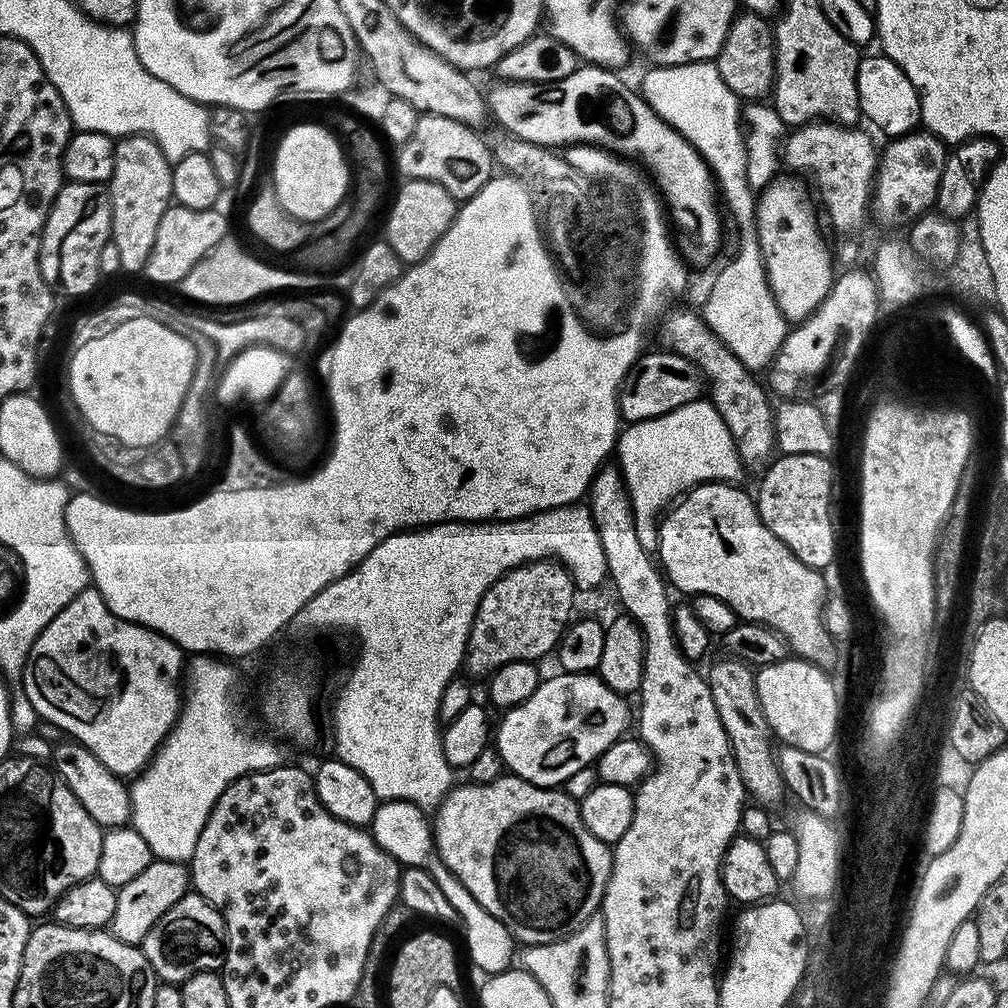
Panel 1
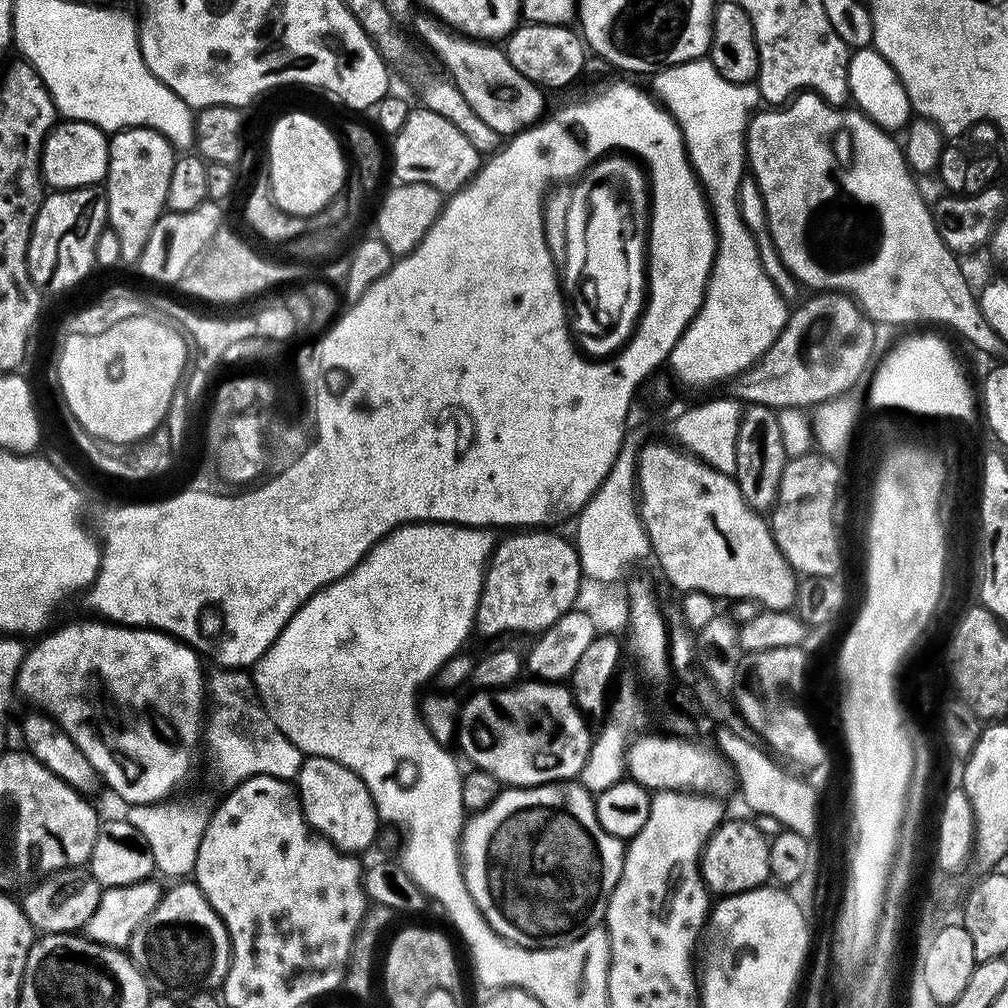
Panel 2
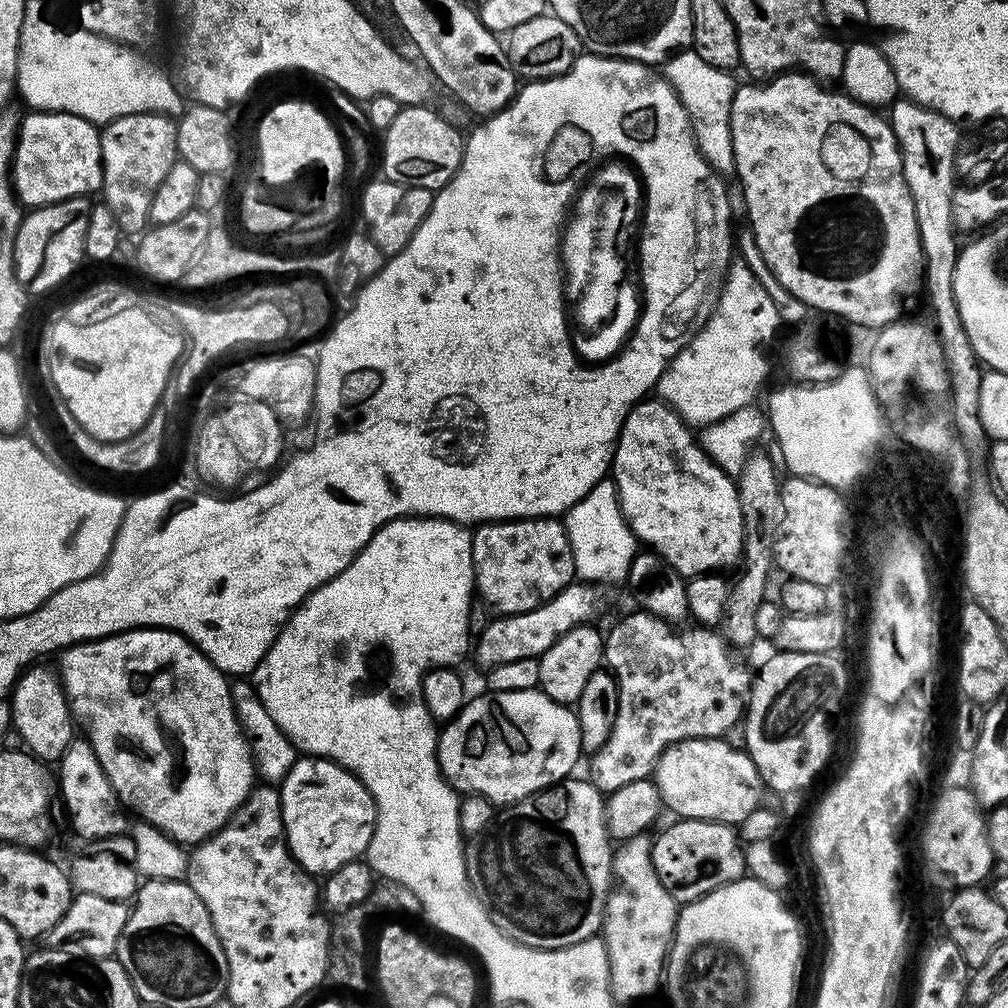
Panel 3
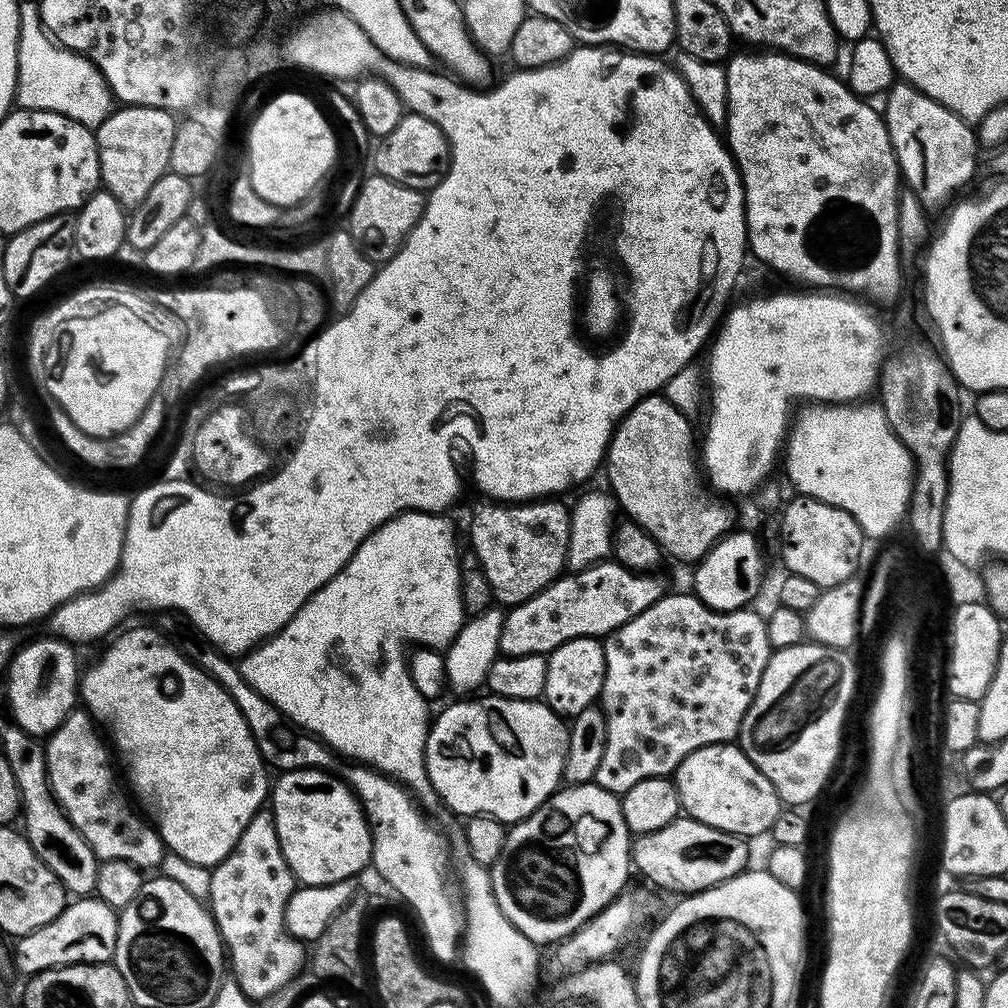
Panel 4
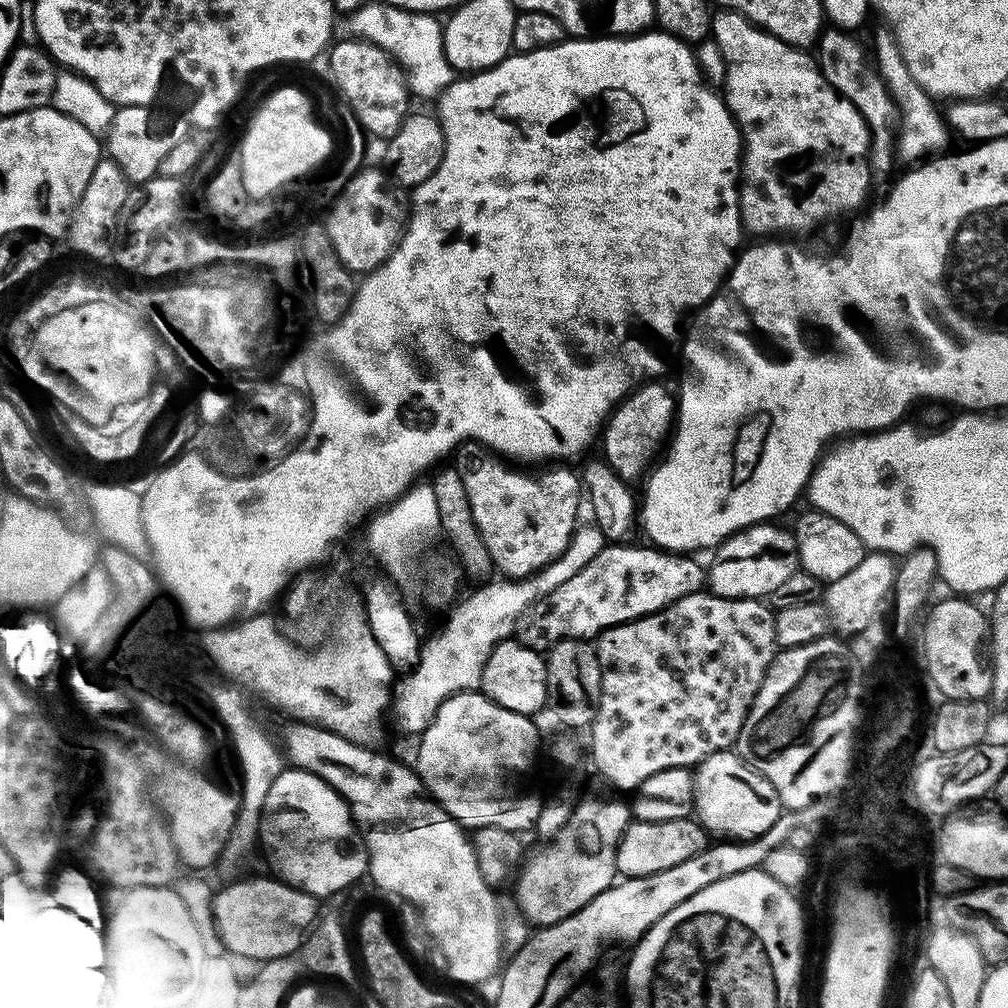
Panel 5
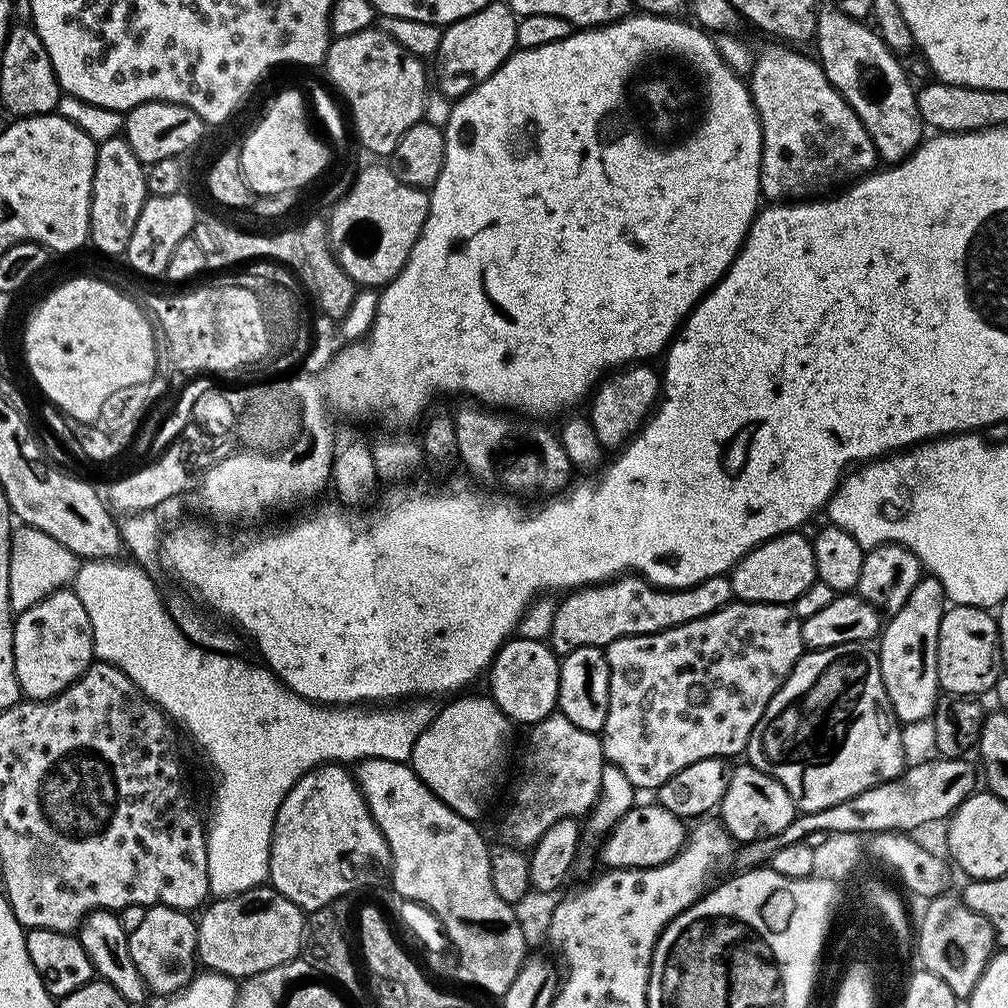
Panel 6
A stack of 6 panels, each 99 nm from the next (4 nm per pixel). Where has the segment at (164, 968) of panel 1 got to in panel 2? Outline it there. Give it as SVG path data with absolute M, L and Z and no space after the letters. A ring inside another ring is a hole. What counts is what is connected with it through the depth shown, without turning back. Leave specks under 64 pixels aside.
M176 882L172 889L165 891L160 897L158 906L134 930L127 946L127 953L138 966L138 970L148 980L149 985L159 995L183 998L194 992L212 992L223 985L228 967L232 961L232 947L228 941L228 931L221 922L220 915L210 906L210 902L202 894L195 882Z

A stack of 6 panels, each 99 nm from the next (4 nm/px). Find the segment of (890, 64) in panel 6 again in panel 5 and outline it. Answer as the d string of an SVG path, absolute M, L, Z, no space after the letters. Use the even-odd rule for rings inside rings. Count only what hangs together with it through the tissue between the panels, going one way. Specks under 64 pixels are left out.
M829 29L818 53L818 63L829 80L836 87L840 87L845 95L849 95L849 99L857 103L858 110L866 115L866 120L870 122L870 126L874 126L875 132L883 135L886 128L895 127L899 112L875 63L866 58L865 50L855 40L857 39L849 33Z

